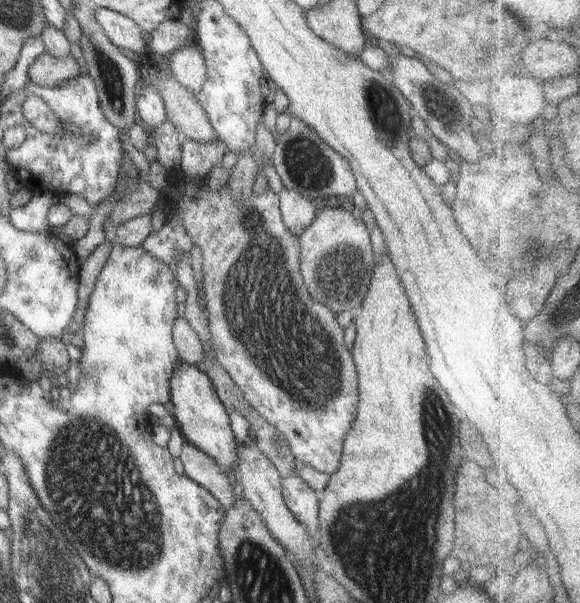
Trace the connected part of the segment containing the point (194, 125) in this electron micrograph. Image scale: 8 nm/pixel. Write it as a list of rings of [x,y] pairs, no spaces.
[[[142,68],[141,82],[152,83],[158,91],[164,106],[166,106],[166,119],[170,120],[187,140],[200,141],[200,143],[214,143],[216,130],[212,128],[206,110],[198,103],[196,94],[184,87],[184,83],[174,78],[166,78],[160,72],[150,76]]]

